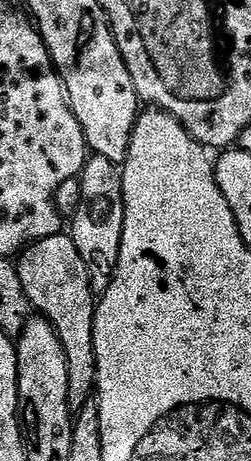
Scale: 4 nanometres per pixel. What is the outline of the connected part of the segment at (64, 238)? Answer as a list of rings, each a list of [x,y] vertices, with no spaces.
[[[67,234],[28,244],[18,257],[17,267],[28,305],[47,320],[53,330],[57,330],[57,338],[61,338],[69,374],[67,403],[75,410],[83,408],[85,402],[92,399],[99,379],[93,338],[97,293],[91,289],[89,270],[85,270],[85,262],[81,262],[81,254],[77,254],[77,246]]]

